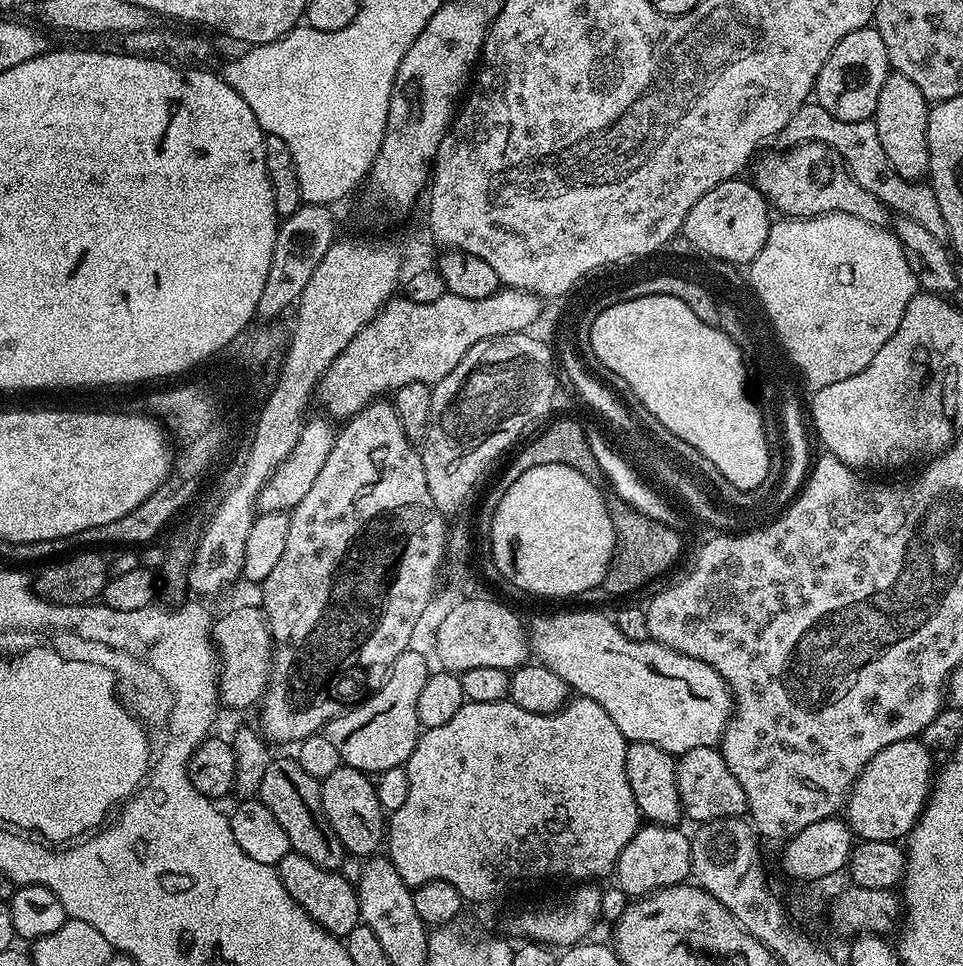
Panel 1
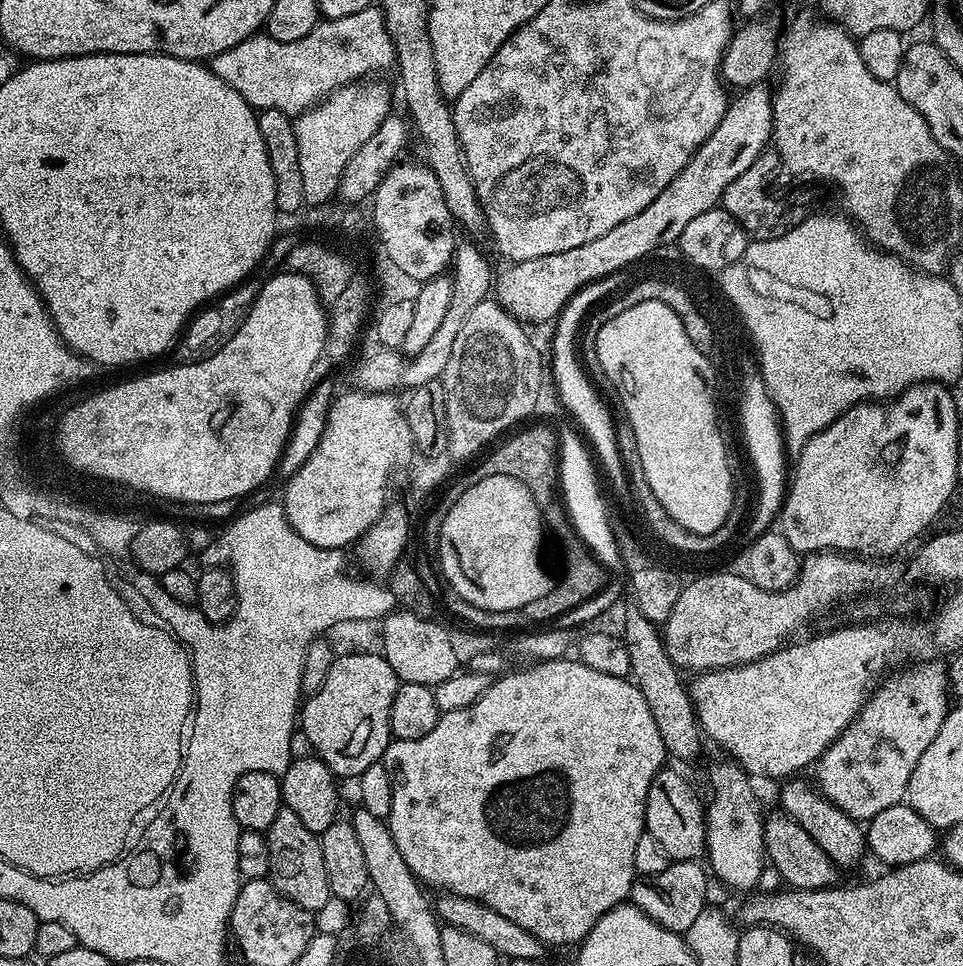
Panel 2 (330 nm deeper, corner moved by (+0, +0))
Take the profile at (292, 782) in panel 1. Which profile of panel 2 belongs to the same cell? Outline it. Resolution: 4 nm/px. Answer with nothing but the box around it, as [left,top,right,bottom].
[266,806,332,914]

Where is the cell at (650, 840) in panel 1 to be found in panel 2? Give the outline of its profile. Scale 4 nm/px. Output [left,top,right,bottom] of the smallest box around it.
[630,860,710,934]

